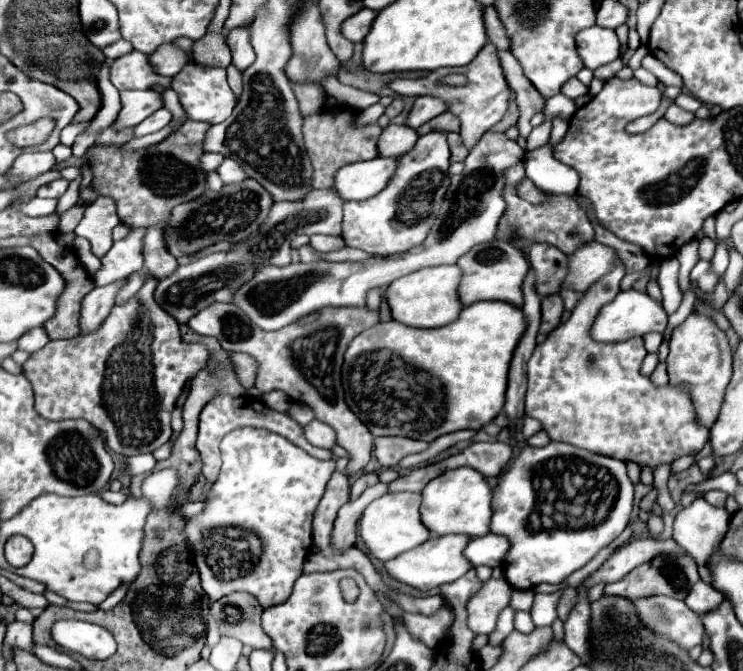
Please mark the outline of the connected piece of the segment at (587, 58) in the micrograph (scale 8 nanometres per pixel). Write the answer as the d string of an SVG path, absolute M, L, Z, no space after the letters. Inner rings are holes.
M588 27L576 35L576 49L590 71L612 63L620 55L620 41L612 29Z

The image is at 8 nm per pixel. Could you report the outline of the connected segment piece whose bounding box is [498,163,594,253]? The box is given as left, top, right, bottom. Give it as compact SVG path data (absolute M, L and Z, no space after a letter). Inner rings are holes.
M522 163L516 165L516 169L508 169L506 189L504 189L506 213L502 215L502 221L498 225L498 239L508 237L508 235L518 235L526 243L532 243L532 241L550 243L550 245L558 247L560 251L566 251L566 253L572 253L572 249L576 249L576 245L582 245L582 243L594 239L594 229L592 229L592 225L590 225L584 209L574 201L574 197L546 193L548 199L544 203L532 205L532 203L524 201L518 195L518 185L524 179L526 179L526 175L524 175L524 165Z

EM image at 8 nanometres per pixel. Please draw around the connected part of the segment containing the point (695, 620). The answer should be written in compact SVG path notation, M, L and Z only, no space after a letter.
M660 595L636 599L634 605L640 613L640 619L648 627L672 637L676 643L684 645L684 649L692 649L694 645L702 643L704 637L702 617L692 613L692 609L688 609L684 601Z

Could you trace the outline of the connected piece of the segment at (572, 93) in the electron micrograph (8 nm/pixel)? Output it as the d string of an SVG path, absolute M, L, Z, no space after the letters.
M572 77L570 81L566 81L562 86L562 93L570 99L578 99L578 97L588 95L588 87L584 83L580 83L576 77Z

